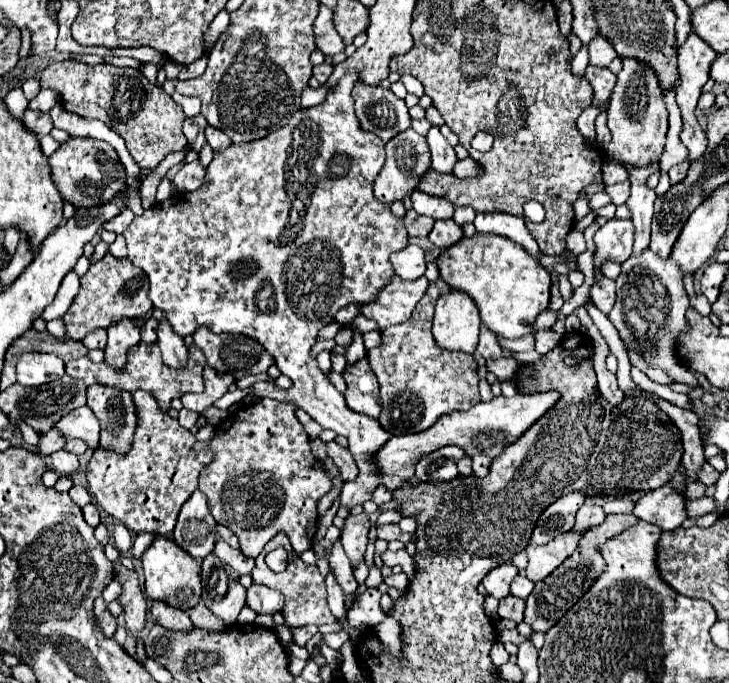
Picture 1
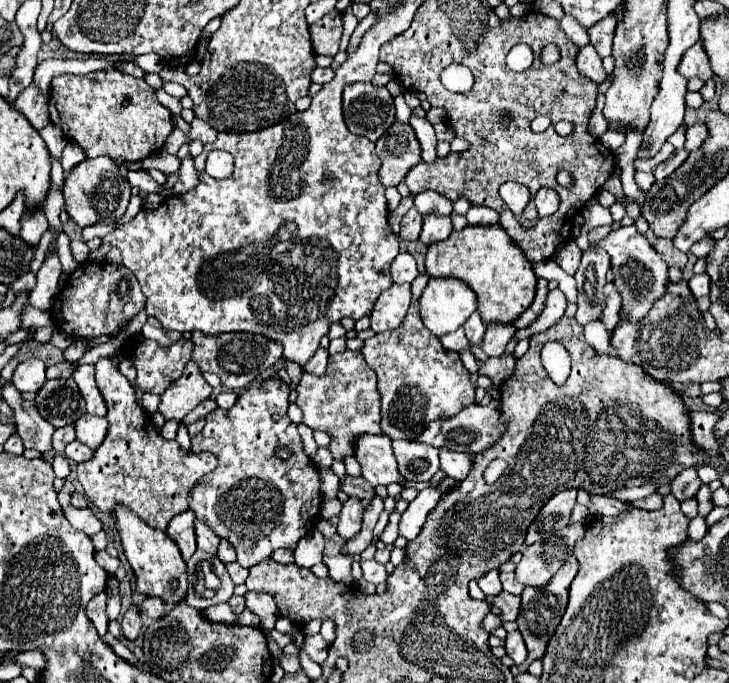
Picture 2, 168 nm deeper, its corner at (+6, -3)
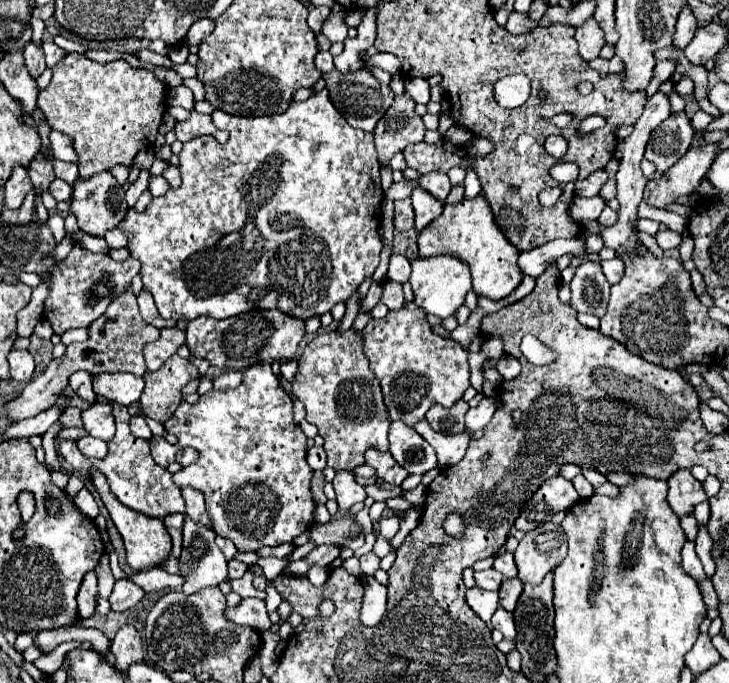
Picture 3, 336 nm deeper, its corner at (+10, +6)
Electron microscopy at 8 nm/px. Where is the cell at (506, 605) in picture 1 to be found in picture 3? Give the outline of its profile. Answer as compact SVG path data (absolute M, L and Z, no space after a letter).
M518 577L514 579L506 579L498 591L500 595L500 605L506 609L506 611L512 611L516 607L516 601L518 601L518 595L522 593L522 581Z

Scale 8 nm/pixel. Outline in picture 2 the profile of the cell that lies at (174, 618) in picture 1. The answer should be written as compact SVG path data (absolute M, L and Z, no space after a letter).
M144 598L144 602L138 606L140 612L144 612L148 618L162 618L164 614L164 602L160 598Z

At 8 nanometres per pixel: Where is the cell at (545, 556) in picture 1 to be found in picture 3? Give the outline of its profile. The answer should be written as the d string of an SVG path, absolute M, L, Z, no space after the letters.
M546 523L544 527L528 531L514 551L518 577L524 583L538 585L566 557L566 549L566 535L560 525Z

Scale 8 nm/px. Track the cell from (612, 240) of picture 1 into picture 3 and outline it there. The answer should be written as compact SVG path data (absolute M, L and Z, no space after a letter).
M594 261L582 263L574 273L570 289L572 289L570 297L572 309L576 309L578 313L592 313L596 317L606 315L610 283L602 273L600 263Z

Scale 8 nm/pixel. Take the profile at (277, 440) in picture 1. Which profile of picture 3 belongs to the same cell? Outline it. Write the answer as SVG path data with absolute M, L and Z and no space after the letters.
M258 363L246 369L238 389L224 393L212 389L196 405L182 401L164 427L178 437L178 445L190 445L200 451L196 463L174 473L174 483L204 493L206 513L212 519L216 535L230 539L240 553L294 541L312 525L316 505L310 491L312 469L306 463L306 435L294 423L290 395L280 387L270 363Z

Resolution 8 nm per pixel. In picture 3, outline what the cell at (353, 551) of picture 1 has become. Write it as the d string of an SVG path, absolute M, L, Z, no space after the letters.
M338 471L332 485L334 485L334 491L336 491L338 511L342 515L346 515L354 503L366 499L366 491L360 483L356 483L356 477L354 477L352 471Z

